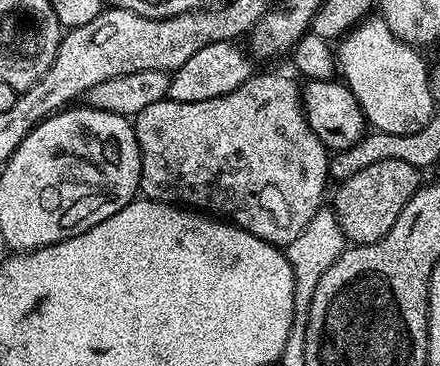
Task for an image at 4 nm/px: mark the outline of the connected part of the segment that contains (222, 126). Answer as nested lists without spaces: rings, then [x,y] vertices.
[[[253,72],[252,77],[243,81],[234,91],[214,99],[202,99],[202,103],[178,103],[167,99],[150,103],[146,111],[142,111],[134,118],[134,128],[136,142],[140,148],[140,193],[149,201],[179,203],[181,206],[191,207],[193,210],[203,211],[220,219],[227,219],[239,229],[250,231],[250,235],[269,241],[277,247],[286,247],[295,237],[302,235],[310,219],[314,219],[316,212],[325,204],[324,188],[330,185],[328,172],[330,151],[322,143],[322,139],[318,139],[318,135],[310,131],[310,123],[304,114],[301,86],[299,84],[296,86],[284,73]]]

